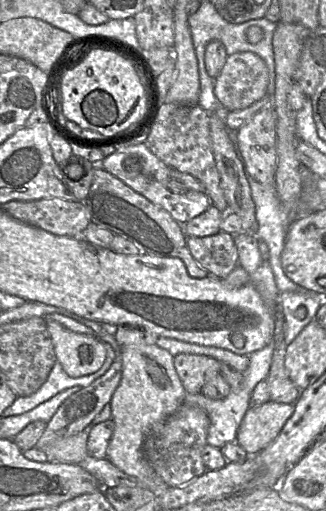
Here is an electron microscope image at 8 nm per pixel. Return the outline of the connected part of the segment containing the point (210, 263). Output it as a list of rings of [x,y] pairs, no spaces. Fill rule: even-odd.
[[[220,231],[211,236],[187,237],[186,244],[196,262],[209,273],[208,276],[224,279],[238,265],[238,250],[232,234]]]

